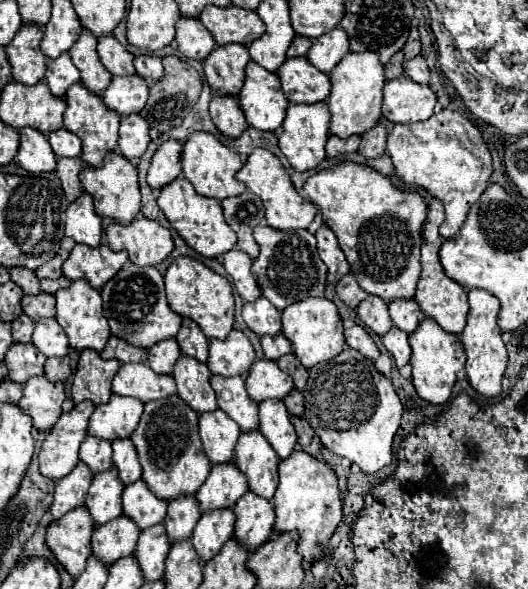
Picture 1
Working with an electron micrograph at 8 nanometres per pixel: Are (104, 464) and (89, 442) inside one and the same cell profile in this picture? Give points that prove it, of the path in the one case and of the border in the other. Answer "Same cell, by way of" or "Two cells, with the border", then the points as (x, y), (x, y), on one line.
Same cell, by way of (103, 467), (93, 461)

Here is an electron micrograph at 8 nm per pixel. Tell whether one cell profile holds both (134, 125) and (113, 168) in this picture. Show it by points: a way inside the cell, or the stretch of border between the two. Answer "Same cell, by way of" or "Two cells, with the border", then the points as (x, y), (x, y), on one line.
Two cells, with the border (117, 150), (121, 153), (121, 156), (126, 157), (128, 161), (136, 163)

